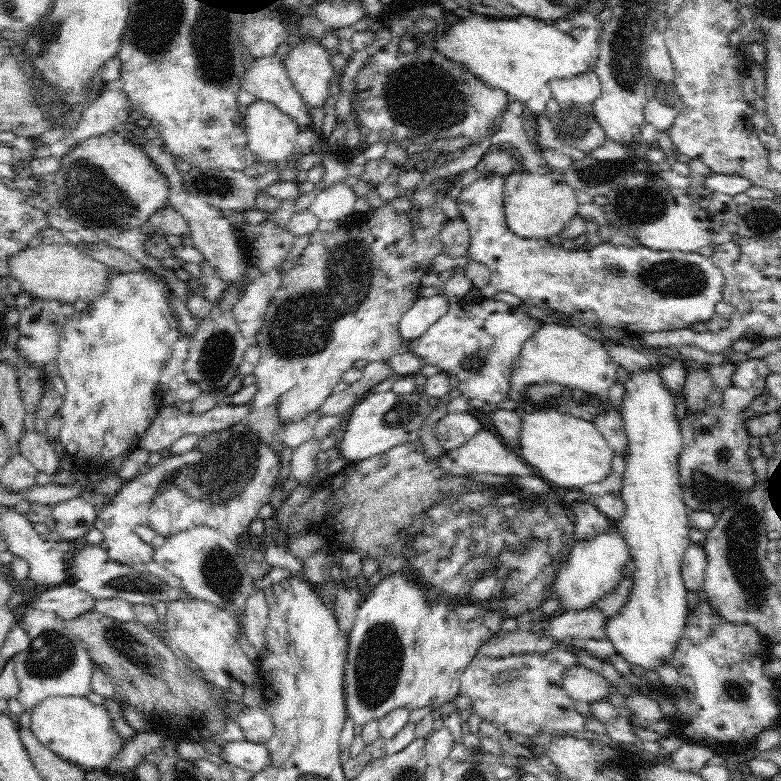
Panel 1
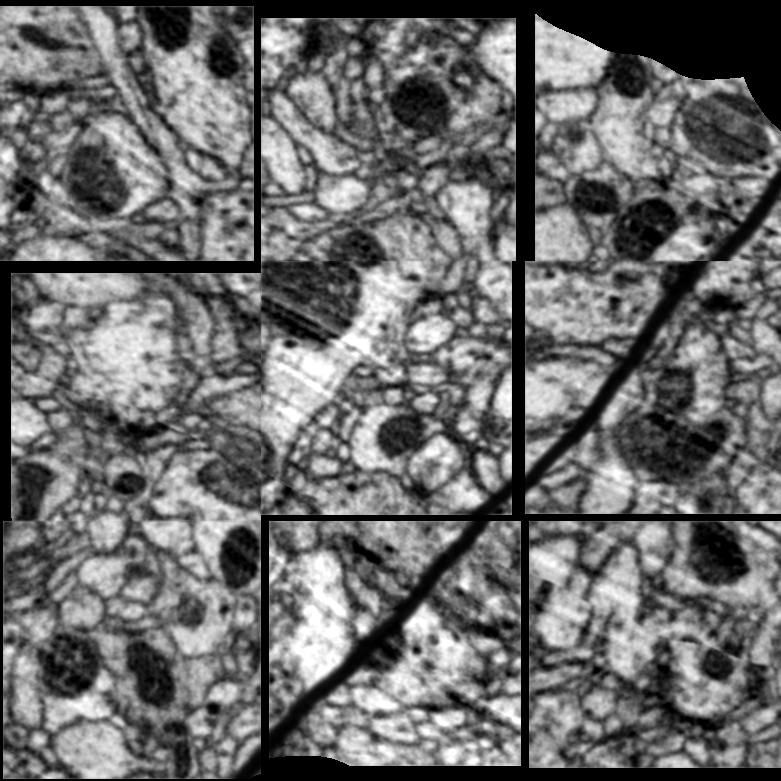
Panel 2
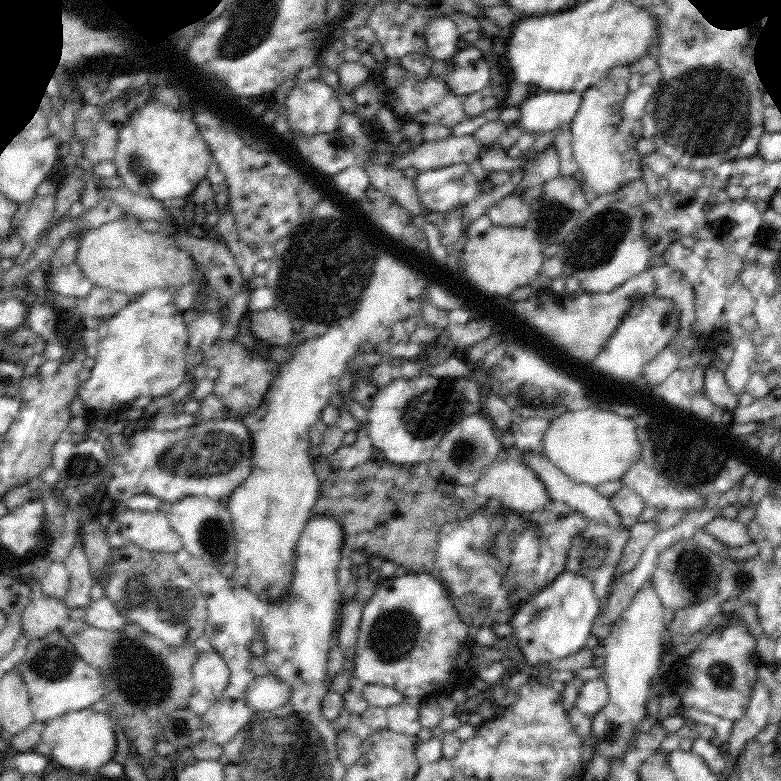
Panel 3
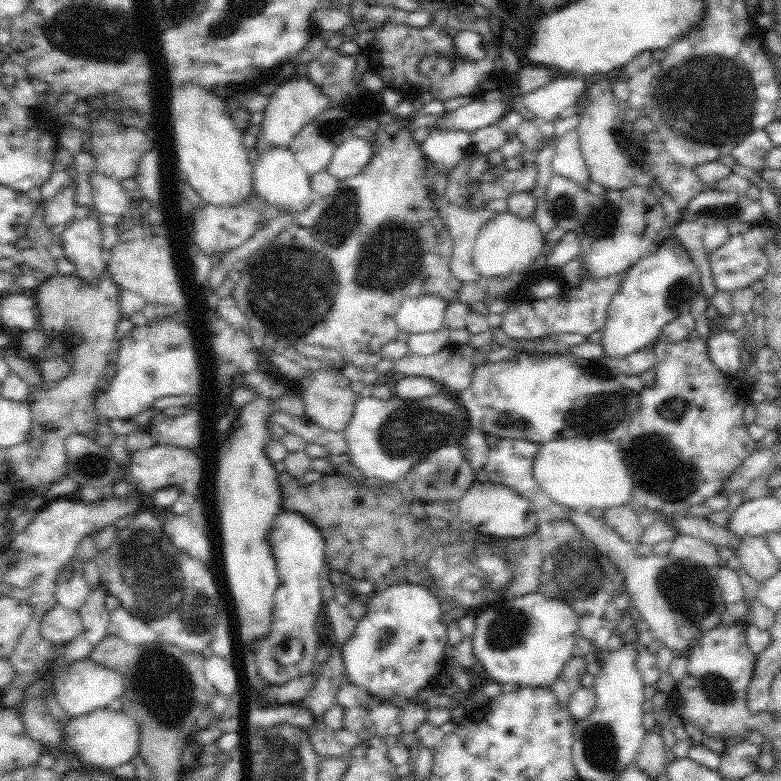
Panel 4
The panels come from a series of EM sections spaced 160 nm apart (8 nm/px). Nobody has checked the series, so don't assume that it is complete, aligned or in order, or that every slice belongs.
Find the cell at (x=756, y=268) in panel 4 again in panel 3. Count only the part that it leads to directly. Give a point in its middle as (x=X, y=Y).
(x=722, y=302)

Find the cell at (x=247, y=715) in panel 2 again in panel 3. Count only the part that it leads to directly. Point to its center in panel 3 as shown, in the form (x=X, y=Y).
(x=265, y=694)

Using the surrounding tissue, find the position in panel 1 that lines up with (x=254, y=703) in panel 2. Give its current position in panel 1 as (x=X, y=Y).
(x=280, y=733)

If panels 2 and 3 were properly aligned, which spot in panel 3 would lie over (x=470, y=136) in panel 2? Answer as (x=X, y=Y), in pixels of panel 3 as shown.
(x=463, y=134)

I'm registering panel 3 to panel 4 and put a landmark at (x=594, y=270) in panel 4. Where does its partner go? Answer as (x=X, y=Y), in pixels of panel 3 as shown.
(x=584, y=296)

